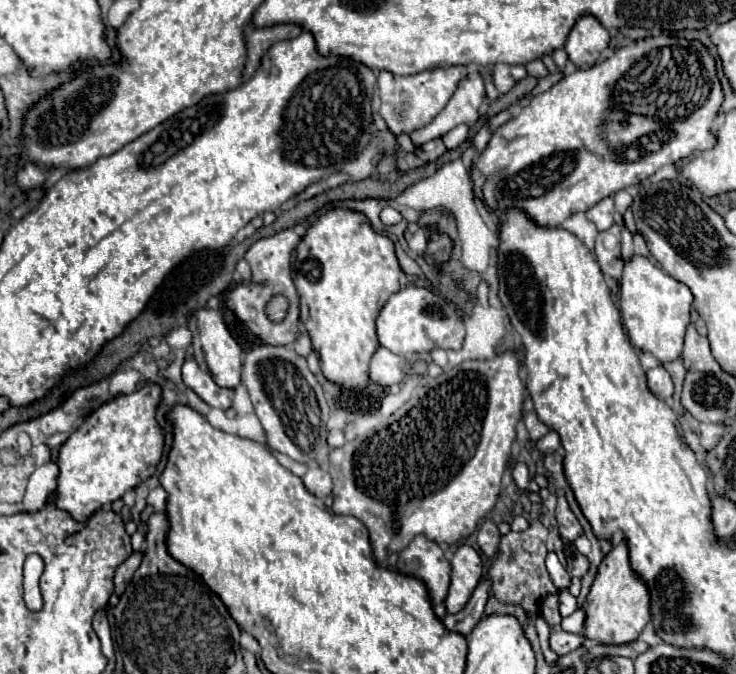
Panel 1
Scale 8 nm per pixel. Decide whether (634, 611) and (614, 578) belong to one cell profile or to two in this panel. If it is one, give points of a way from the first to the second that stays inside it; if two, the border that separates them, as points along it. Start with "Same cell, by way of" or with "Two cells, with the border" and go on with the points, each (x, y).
Same cell, by way of (620, 602)

